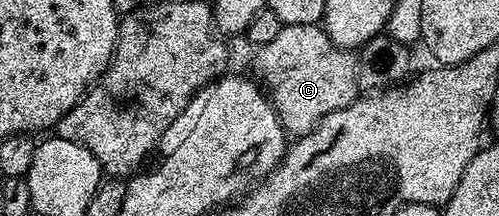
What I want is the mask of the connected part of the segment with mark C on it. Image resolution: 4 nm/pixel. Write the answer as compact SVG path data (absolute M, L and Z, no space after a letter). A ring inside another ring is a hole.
M283 24L272 42L259 47L254 53L257 79L264 85L283 128L291 137L308 134L328 114L344 110L360 95L358 61L353 51L336 46L325 27L318 24Z

